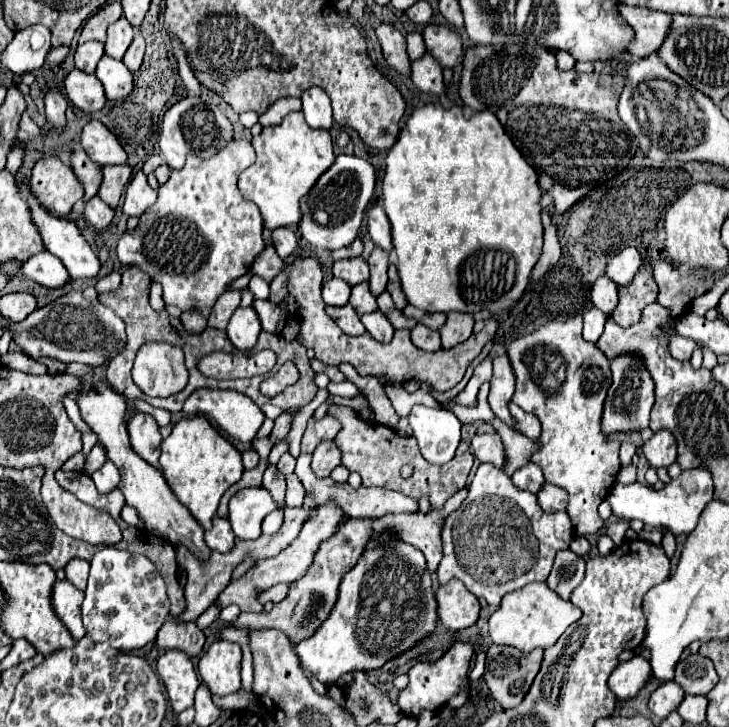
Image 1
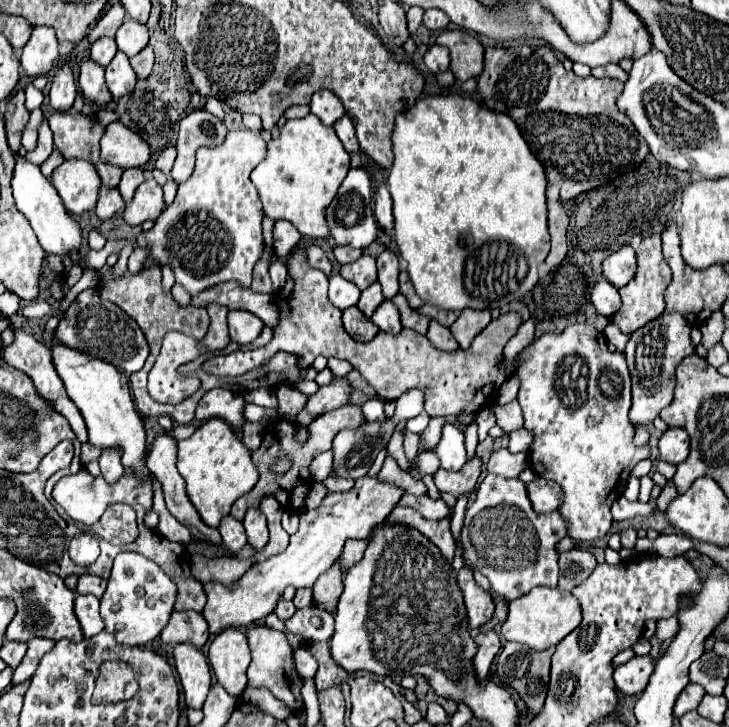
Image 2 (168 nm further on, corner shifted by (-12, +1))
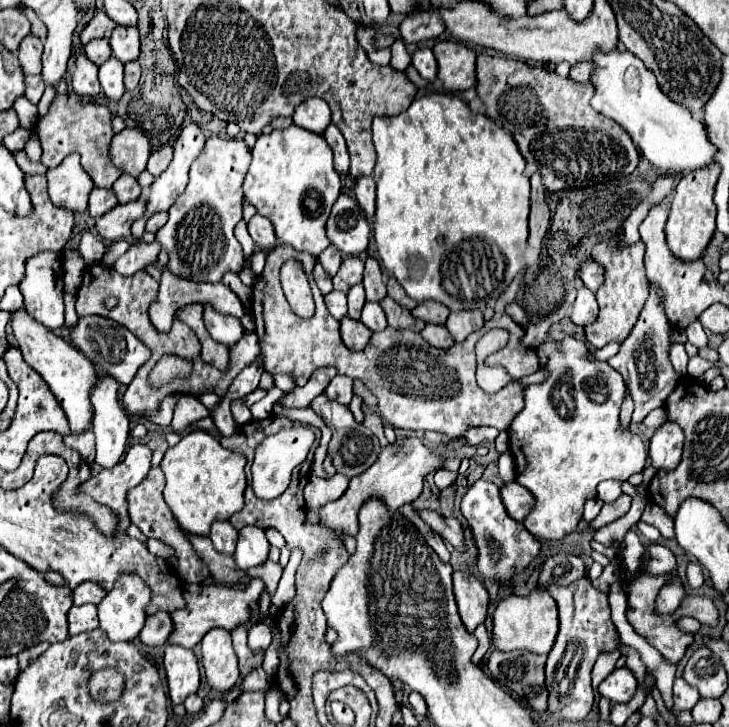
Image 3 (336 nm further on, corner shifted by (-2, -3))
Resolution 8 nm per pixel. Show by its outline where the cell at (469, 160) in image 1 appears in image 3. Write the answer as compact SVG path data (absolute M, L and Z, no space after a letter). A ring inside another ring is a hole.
M426 94L422 98L416 98L412 102L412 106L398 114L398 116L376 116L374 124L374 150L376 150L376 166L374 166L374 178L372 176L358 176L356 178L356 186L354 186L354 198L358 202L358 206L362 208L362 212L366 214L366 220L372 222L374 218L374 240L376 240L376 248L382 260L382 266L386 268L388 274L392 274L400 286L406 290L406 294L410 294L410 298L414 298L416 302L426 302L426 300L436 300L442 302L444 306L448 306L452 312L458 310L474 310L474 308L484 308L486 302L490 298L498 298L508 284L512 282L512 278L526 266L524 264L524 250L526 250L526 240L528 240L528 212L530 212L530 180L524 174L524 158L518 150L518 146L514 144L514 140L510 138L508 132L504 132L500 126L496 126L494 122L490 122L488 116L484 114L474 114L470 110L470 106L458 98L456 94ZM450 262L450 266L454 268L454 280L452 280L452 288L448 290L448 286L444 286L444 264Z

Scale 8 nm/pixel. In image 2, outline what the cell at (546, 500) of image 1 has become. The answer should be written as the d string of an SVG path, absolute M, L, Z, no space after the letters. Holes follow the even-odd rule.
M536 478L528 484L528 496L532 498L532 506L536 506L536 512L548 514L558 510L558 506L564 500L564 490L556 482L548 482L546 478Z

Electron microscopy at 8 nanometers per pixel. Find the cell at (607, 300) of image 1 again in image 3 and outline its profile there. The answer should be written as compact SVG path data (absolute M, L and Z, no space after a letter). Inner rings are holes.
M580 288L576 302L572 306L572 314L570 320L578 326L586 326L590 322L594 322L594 318L598 318L598 302L594 298L594 292Z

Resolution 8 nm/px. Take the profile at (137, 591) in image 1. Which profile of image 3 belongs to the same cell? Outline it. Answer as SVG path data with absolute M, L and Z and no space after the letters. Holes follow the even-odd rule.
M122 576L114 590L98 604L100 628L114 642L128 642L138 636L146 618L144 608L150 602L150 590L140 578Z

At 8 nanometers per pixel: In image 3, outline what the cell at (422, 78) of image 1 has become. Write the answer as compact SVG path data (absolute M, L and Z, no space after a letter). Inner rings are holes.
M418 48L412 54L412 66L418 70L418 74L424 80L428 80L428 82L434 82L436 80L438 66L436 66L436 58L434 58L434 54L432 54L430 48Z

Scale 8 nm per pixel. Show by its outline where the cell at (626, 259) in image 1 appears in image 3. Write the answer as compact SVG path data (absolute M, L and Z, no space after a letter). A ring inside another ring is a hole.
M590 258L584 260L578 268L578 276L584 282L584 286L588 290L598 290L598 286L602 286L602 266L598 266L596 262L592 262Z

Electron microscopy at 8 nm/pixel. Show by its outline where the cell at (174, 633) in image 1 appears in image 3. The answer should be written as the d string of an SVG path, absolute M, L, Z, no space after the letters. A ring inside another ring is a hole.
M156 612L156 614L146 616L144 628L140 630L138 638L140 638L140 642L146 644L146 646L162 646L162 644L168 642L170 630L172 630L170 614L166 614L166 612Z

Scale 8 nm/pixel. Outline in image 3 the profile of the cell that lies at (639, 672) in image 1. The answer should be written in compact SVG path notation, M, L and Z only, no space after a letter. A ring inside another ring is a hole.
M626 666L614 670L598 686L598 692L602 696L606 696L612 704L628 702L634 696L634 690L636 690L636 678L634 678L634 674Z

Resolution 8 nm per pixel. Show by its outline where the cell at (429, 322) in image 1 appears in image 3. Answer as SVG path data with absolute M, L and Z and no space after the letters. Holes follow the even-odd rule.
M428 300L428 302L418 304L418 306L412 310L412 314L414 314L414 318L420 318L420 320L424 320L424 322L446 324L446 318L448 318L450 310L446 310L446 306L440 304L440 302Z

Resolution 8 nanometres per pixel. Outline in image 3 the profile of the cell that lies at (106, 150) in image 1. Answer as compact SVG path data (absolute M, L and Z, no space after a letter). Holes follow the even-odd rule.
M124 128L120 134L112 138L112 162L122 172L138 178L140 172L146 170L146 162L150 158L150 140L144 136L140 128Z

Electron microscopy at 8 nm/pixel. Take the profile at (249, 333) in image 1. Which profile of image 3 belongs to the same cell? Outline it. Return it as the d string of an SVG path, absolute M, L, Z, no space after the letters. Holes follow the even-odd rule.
M204 304L204 324L206 324L206 330L210 332L210 336L224 346L234 346L238 342L238 338L244 336L244 330L242 330L238 318L224 316L224 314L216 312L210 304Z

